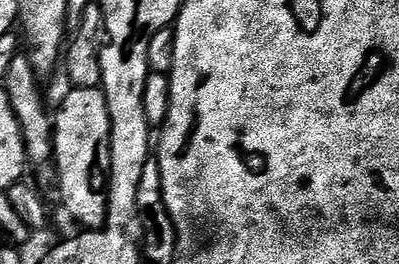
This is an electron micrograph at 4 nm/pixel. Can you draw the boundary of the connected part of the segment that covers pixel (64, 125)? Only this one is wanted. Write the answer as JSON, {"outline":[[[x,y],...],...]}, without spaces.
{"outline":[[[80,87],[68,90],[68,95],[64,97],[63,104],[59,107],[59,112],[56,110],[53,115],[53,130],[55,133],[55,153],[53,156],[53,167],[54,170],[57,172],[57,179],[59,175],[59,195],[63,198],[63,207],[65,210],[68,211],[69,214],[72,215],[73,218],[76,219],[77,222],[80,224],[78,225],[80,228],[83,229],[99,229],[102,228],[103,224],[107,222],[107,178],[109,177],[109,145],[111,144],[111,122],[109,121],[109,105],[107,104],[107,99],[103,95],[102,90],[99,87],[94,87],[93,89],[81,89]]]}

